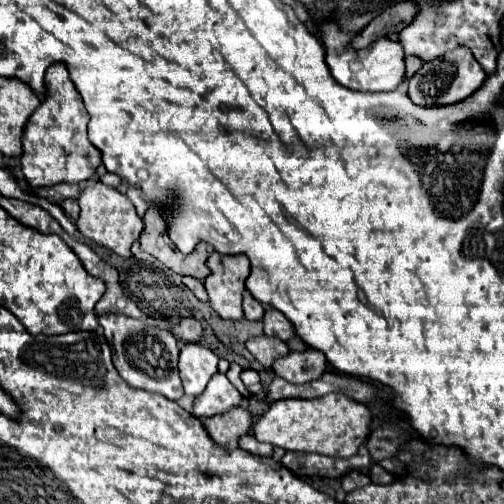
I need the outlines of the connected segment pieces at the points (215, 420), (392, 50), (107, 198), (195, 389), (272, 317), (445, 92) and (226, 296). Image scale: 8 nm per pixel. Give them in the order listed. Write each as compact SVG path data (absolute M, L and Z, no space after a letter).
M232 408L230 412L222 412L222 416L210 416L202 420L206 432L214 442L222 448L234 450L238 448L238 438L248 434L252 428L252 416L244 408Z
M322 24L322 42L326 46L326 64L332 72L332 76L346 88L362 90L362 92L388 92L396 90L404 82L406 64L404 64L404 52L402 44L398 40L380 38L372 42L364 50L352 48L352 40L360 32L338 32L334 24Z
M96 182L94 186L86 186L78 198L80 204L80 216L76 220L76 226L84 238L94 240L100 246L110 248L122 258L130 256L130 246L138 240L138 236L144 230L144 222L138 218L134 204L120 194L116 188L104 186L102 182Z
M184 344L180 348L178 372L182 378L184 392L188 396L200 396L208 384L208 380L218 372L218 356L200 346L200 344Z
M266 310L262 322L264 322L264 336L276 336L284 342L294 338L294 330L292 330L290 322L286 320L286 316L282 316L282 312Z
M454 48L446 54L442 54L438 60L432 60L430 64L424 64L410 80L408 80L408 96L418 106L446 106L456 104L464 98L468 98L474 90L482 86L486 78L486 72L482 72L482 66L474 56L470 56L468 48Z
M212 252L208 256L210 276L204 280L204 288L210 296L210 306L224 320L240 320L244 282L250 274L250 264L244 254L222 256Z

